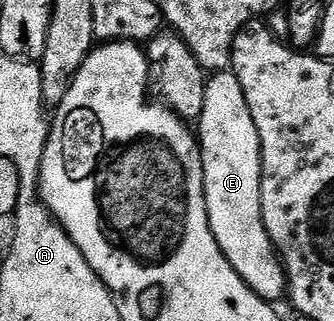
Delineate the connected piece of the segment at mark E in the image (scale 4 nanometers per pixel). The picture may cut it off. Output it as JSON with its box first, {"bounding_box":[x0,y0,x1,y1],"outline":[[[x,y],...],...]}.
{"bounding_box":[196,72,288,304],"outline":[[[214,72],[209,75],[204,96],[202,117],[197,119],[196,134],[202,148],[204,164],[204,188],[208,204],[210,227],[224,252],[224,256],[236,268],[236,272],[262,298],[271,304],[285,299],[288,294],[286,268],[282,264],[278,251],[274,249],[272,240],[264,226],[262,215],[262,141],[256,132],[256,124],[252,120],[252,112],[248,112],[248,100],[244,100],[244,88],[240,88],[240,80],[232,72]]]}

